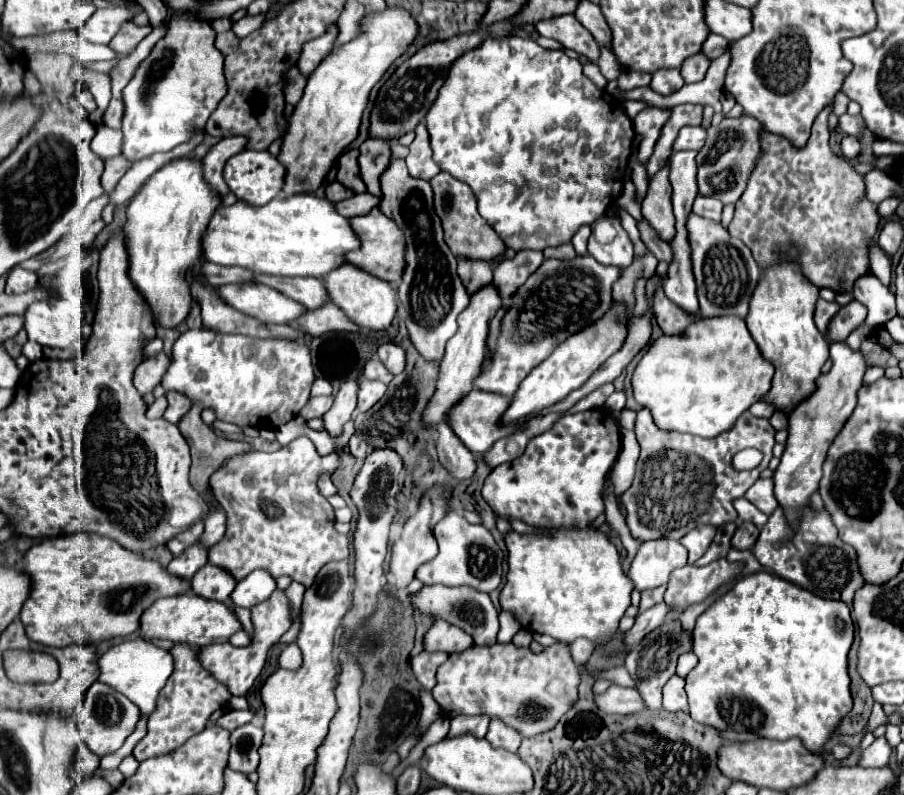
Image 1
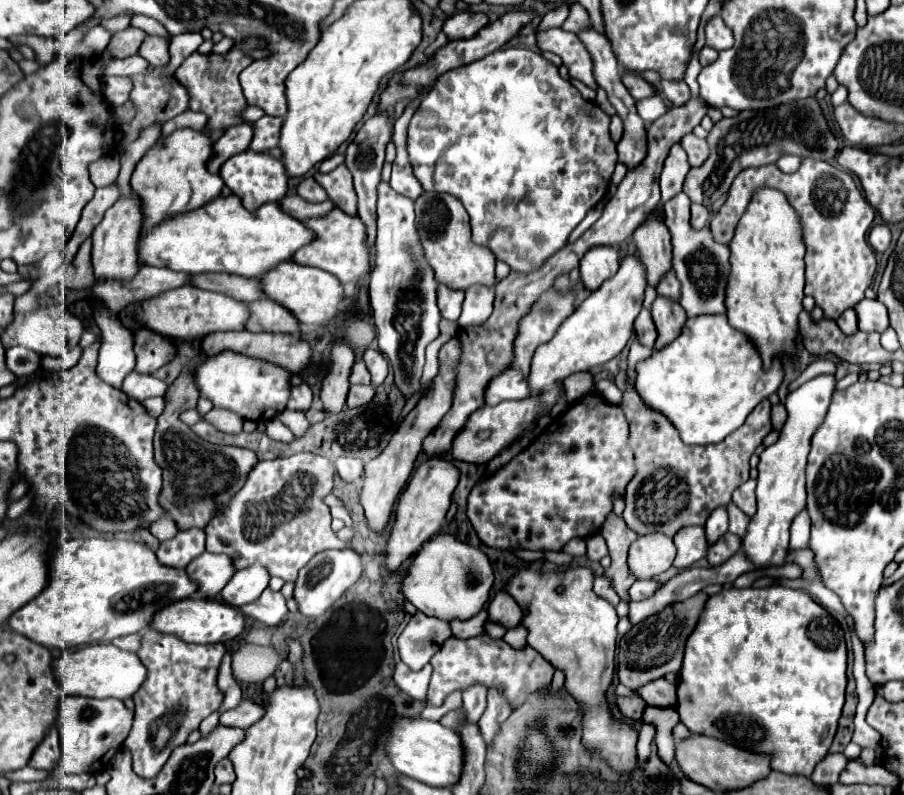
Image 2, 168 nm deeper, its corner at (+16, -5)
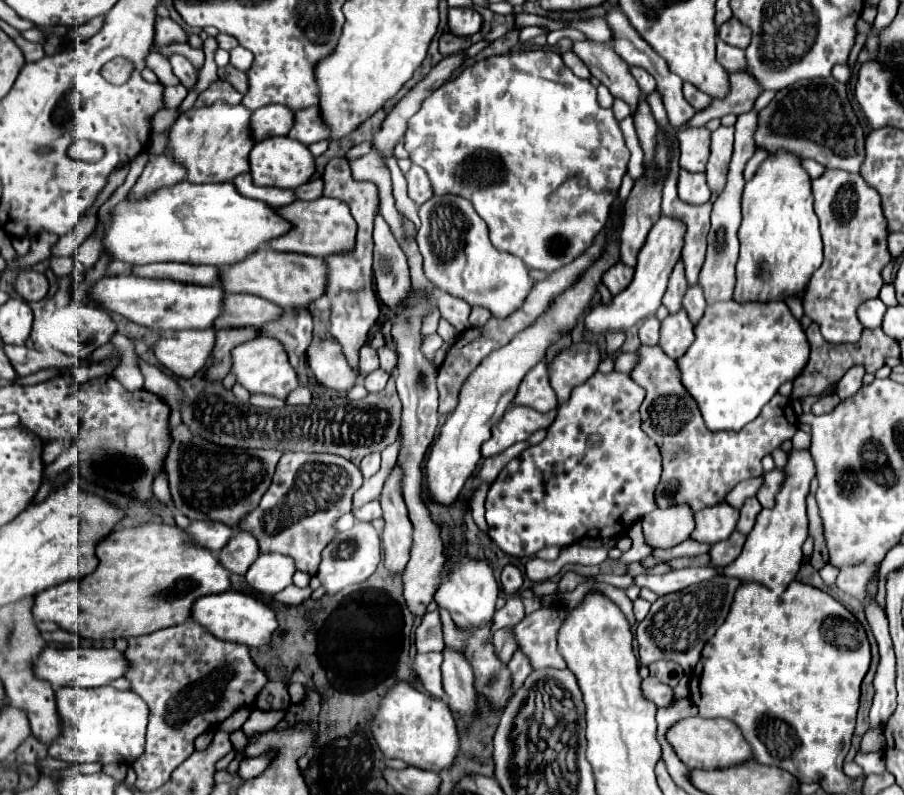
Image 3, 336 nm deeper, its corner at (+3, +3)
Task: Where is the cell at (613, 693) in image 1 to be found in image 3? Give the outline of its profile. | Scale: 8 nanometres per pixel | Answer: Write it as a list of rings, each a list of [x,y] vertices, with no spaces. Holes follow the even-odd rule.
[[[647,677],[641,681],[641,693],[645,695],[645,699],[655,703],[657,707],[667,707],[673,697],[673,689],[669,685],[663,685],[655,677]]]

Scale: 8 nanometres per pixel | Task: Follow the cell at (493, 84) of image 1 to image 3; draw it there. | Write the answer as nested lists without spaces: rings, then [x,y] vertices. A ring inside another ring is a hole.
[[[547,49],[501,53],[501,55],[493,55],[493,57],[487,57],[487,59],[479,59],[473,65],[461,69],[459,75],[455,75],[451,81],[443,83],[437,91],[433,91],[423,101],[421,109],[409,119],[409,127],[407,127],[407,133],[403,137],[403,143],[405,143],[405,149],[409,151],[409,159],[427,171],[427,175],[431,179],[431,185],[433,185],[433,191],[437,195],[453,193],[453,195],[461,195],[461,197],[469,199],[473,203],[475,211],[479,213],[479,217],[487,223],[491,243],[499,251],[509,251],[511,255],[517,255],[529,269],[541,269],[545,273],[551,273],[551,271],[571,263],[579,253],[583,253],[593,243],[593,237],[607,223],[611,203],[617,197],[617,191],[619,191],[621,179],[623,179],[623,175],[627,171],[627,161],[629,161],[629,149],[625,145],[619,123],[617,123],[611,109],[601,109],[599,107],[597,89],[587,79],[577,77],[563,63],[559,53],[547,51]]]

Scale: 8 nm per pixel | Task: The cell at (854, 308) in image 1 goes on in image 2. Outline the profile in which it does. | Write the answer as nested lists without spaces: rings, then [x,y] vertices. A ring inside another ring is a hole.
[[[848,309],[844,311],[840,317],[838,317],[838,327],[844,335],[854,335],[858,331],[858,317],[856,317],[856,311],[854,309]]]

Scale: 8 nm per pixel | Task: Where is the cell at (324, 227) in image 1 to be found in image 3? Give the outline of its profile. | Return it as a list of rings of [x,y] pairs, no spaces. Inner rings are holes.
[[[181,181],[145,199],[125,199],[119,203],[113,211],[111,227],[103,237],[103,247],[115,259],[135,265],[177,261],[227,269],[253,251],[267,247],[271,239],[287,235],[291,227],[293,223],[283,219],[275,207],[259,199],[243,197],[233,183],[191,185]]]

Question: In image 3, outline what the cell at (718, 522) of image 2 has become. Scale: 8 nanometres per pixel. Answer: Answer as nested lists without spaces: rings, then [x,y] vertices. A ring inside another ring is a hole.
[[[761,477],[741,481],[741,483],[725,497],[725,501],[727,501],[729,505],[733,505],[735,509],[741,509],[743,503],[745,503],[745,499],[747,499],[747,497],[753,497],[753,495],[757,493],[757,489],[761,487],[761,481],[763,481]]]

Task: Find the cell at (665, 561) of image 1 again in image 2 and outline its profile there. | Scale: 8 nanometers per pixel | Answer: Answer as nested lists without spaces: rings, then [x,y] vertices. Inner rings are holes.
[[[664,533],[640,535],[628,551],[628,565],[636,579],[652,579],[672,567],[676,547],[672,537]]]

